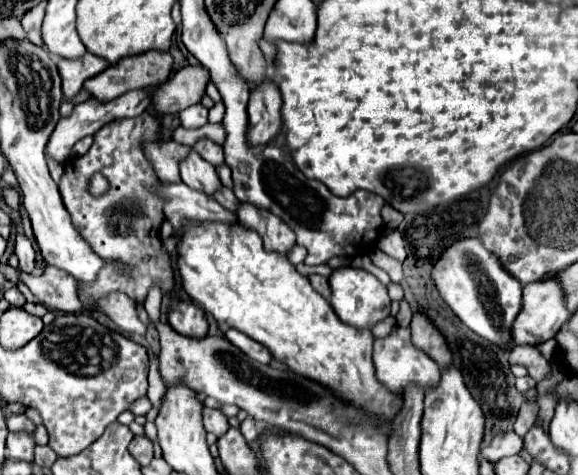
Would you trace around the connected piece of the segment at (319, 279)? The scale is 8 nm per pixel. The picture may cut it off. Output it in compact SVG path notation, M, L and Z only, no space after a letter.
M310 275L308 279L310 279L312 287L314 287L324 299L330 297L330 285L328 285L328 279L326 279L326 277L322 277L322 275Z

